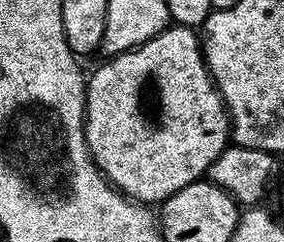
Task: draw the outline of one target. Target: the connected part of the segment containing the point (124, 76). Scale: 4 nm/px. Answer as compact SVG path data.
M168 27L164 33L149 39L141 47L130 49L127 53L122 53L116 57L104 60L104 65L95 74L88 76L85 81L87 90L87 111L83 115L83 130L87 140L87 149L91 153L91 158L95 160L95 166L100 169L125 197L140 203L162 203L169 195L181 191L181 187L189 187L189 183L200 180L206 174L207 168L225 151L229 144L229 118L227 109L223 106L223 97L212 79L211 73L207 70L207 64L203 58L203 47L201 37L194 28L191 27Z

